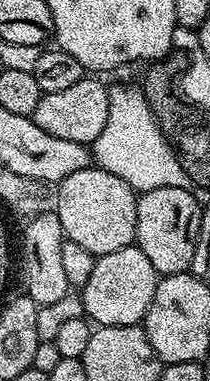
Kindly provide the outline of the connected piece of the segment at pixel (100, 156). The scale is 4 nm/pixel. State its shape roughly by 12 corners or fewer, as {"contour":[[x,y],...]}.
{"contour":[[109,91],[95,167],[137,194],[193,191],[143,91]]}

